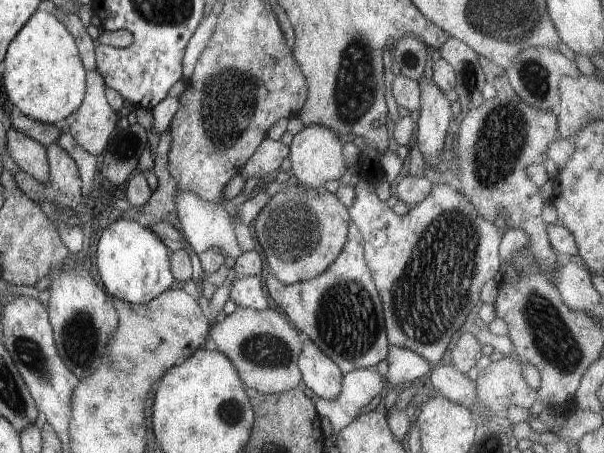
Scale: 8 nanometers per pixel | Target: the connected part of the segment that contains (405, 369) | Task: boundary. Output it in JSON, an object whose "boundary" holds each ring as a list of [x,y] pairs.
{"boundary":[[[390,346],[387,349],[387,372],[384,376],[384,382],[389,387],[400,385],[400,383],[410,384],[414,379],[425,375],[428,369],[432,368],[421,355],[412,350]]]}

